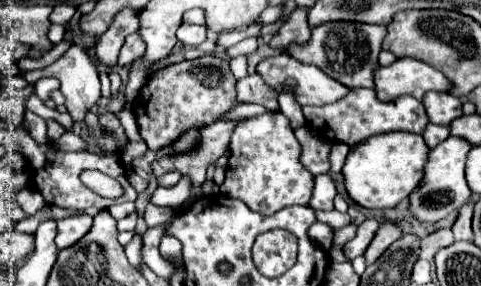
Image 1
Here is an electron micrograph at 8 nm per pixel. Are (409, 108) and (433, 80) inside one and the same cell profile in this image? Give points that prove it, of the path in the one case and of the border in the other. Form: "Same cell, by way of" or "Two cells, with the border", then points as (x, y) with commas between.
Two cells, with the border (374, 88), (377, 99), (384, 102), (394, 101), (401, 95), (410, 95), (415, 99), (422, 100)

